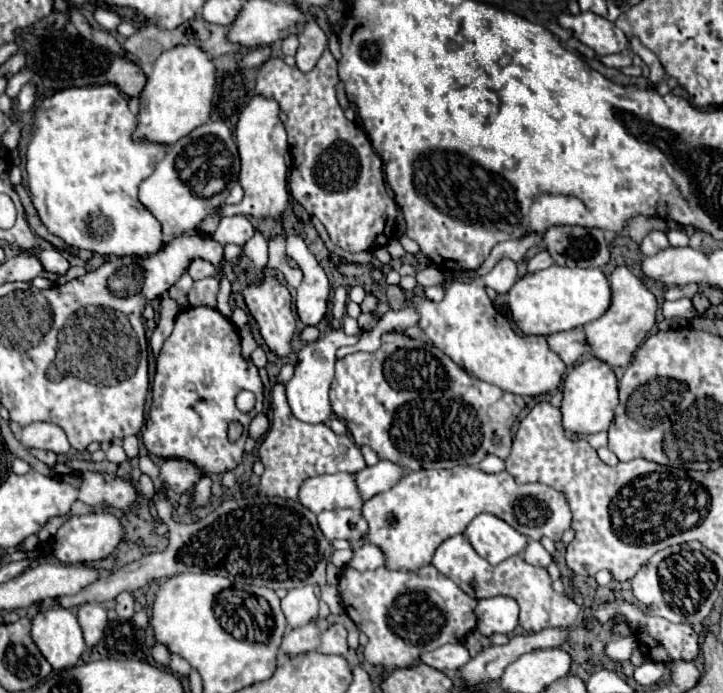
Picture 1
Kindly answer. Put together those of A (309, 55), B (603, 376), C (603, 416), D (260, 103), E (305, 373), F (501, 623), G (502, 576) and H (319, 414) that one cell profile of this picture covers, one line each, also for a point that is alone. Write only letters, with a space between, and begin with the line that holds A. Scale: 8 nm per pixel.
A
B C
D
E H
F
G

